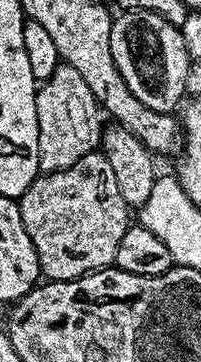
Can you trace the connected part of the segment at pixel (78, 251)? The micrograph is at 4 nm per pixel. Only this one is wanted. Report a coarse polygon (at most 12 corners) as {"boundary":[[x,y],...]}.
{"boundary":[[100,151],[18,206],[46,281],[115,264],[128,207]]}

